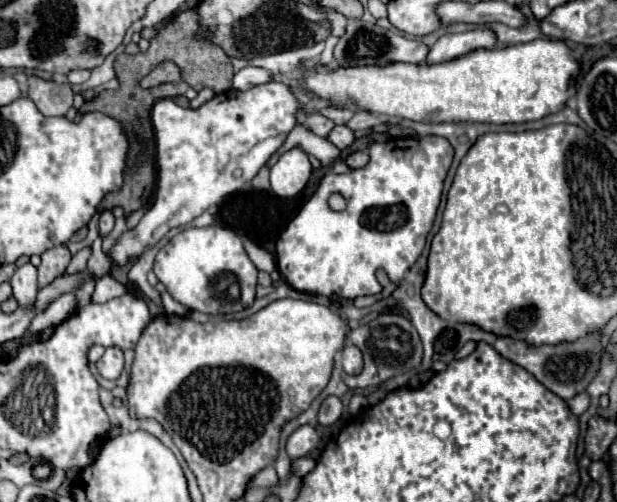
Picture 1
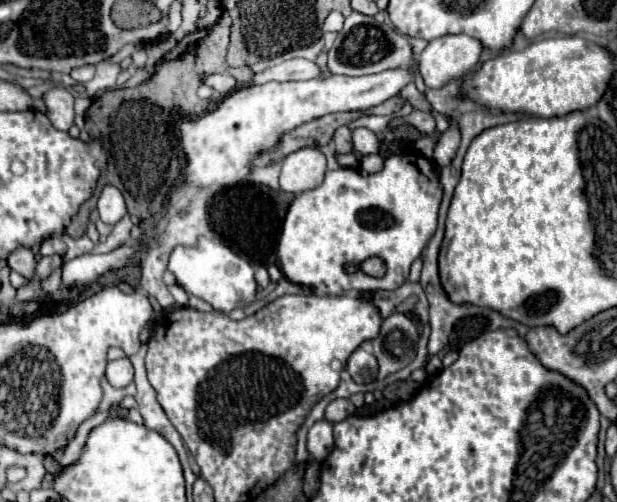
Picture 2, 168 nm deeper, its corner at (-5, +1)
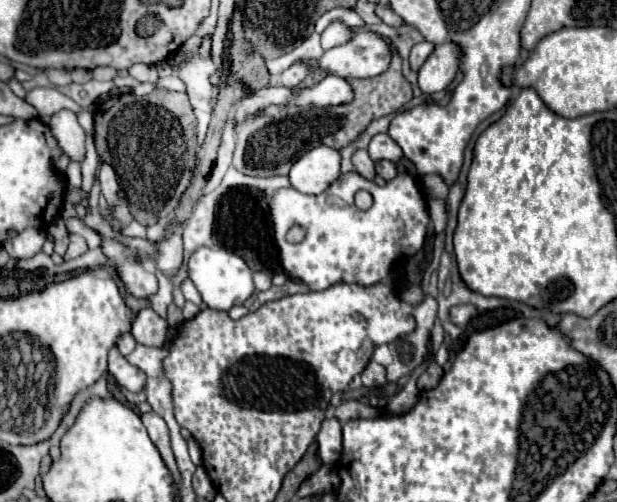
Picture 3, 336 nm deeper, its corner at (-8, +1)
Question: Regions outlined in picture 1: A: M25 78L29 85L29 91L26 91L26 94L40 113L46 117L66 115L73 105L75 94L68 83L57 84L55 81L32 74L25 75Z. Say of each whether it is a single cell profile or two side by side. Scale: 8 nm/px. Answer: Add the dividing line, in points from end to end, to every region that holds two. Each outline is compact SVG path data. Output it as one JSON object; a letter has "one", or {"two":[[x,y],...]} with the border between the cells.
{"A":"one"}

